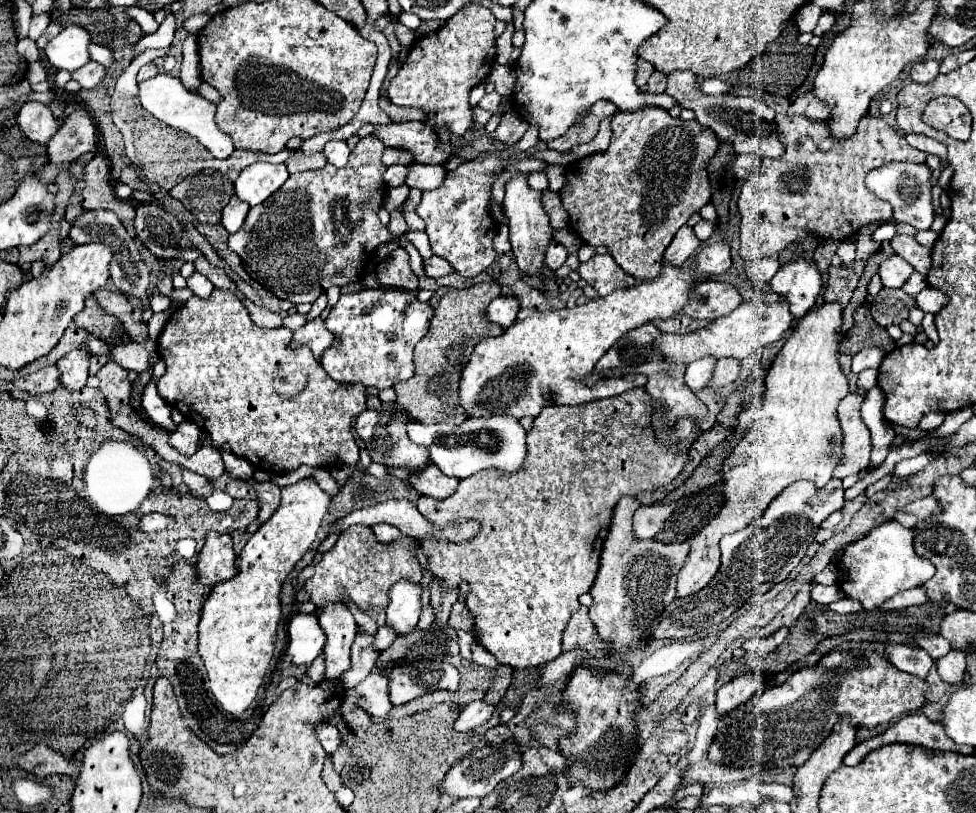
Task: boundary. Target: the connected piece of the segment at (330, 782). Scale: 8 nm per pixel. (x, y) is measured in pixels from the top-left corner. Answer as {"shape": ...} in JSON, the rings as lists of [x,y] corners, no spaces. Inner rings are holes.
{"shape":[[[327,756],[327,758],[325,758],[325,766],[323,766],[323,780],[325,780],[325,784],[327,784],[333,792],[337,792],[337,790],[343,786],[341,776],[333,770],[333,760],[331,760],[331,756]]]}

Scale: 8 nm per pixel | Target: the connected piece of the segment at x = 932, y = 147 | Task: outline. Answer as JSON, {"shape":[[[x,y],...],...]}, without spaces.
{"shape":[[[905,134],[905,140],[913,146],[913,148],[917,148],[917,150],[923,150],[923,152],[927,152],[927,154],[937,154],[939,158],[941,158],[941,162],[945,162],[945,158],[947,158],[947,148],[945,148],[945,144],[941,144],[941,142],[937,142],[937,140],[933,140],[933,138],[929,138],[929,136],[923,136],[923,134]]]}

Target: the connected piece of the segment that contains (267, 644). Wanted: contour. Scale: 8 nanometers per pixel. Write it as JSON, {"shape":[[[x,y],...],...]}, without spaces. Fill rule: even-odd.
{"shape":[[[305,478],[281,490],[281,504],[273,516],[249,538],[243,554],[237,558],[239,572],[223,584],[217,584],[201,610],[199,652],[209,674],[211,692],[217,702],[233,716],[241,716],[257,698],[263,676],[269,668],[277,626],[281,620],[281,586],[299,558],[317,538],[331,498],[313,478]]]}

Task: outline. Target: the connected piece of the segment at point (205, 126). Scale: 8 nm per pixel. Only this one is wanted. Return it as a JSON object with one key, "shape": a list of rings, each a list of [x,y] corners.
{"shape":[[[157,74],[155,78],[149,78],[145,82],[139,84],[139,98],[143,108],[159,118],[161,122],[165,122],[167,126],[173,126],[181,132],[187,132],[191,136],[195,136],[215,158],[229,158],[233,154],[233,142],[227,134],[223,134],[217,124],[215,124],[215,104],[205,100],[203,96],[185,90],[185,86],[181,84],[179,78],[169,76],[169,74]]]}

